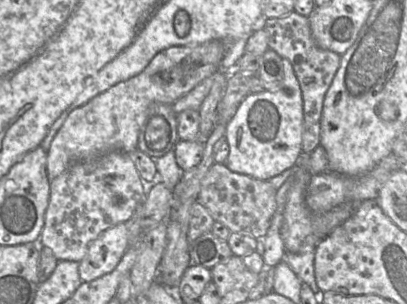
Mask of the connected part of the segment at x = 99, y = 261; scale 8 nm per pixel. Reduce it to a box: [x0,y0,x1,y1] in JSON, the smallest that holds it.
[79,223,129,282]

